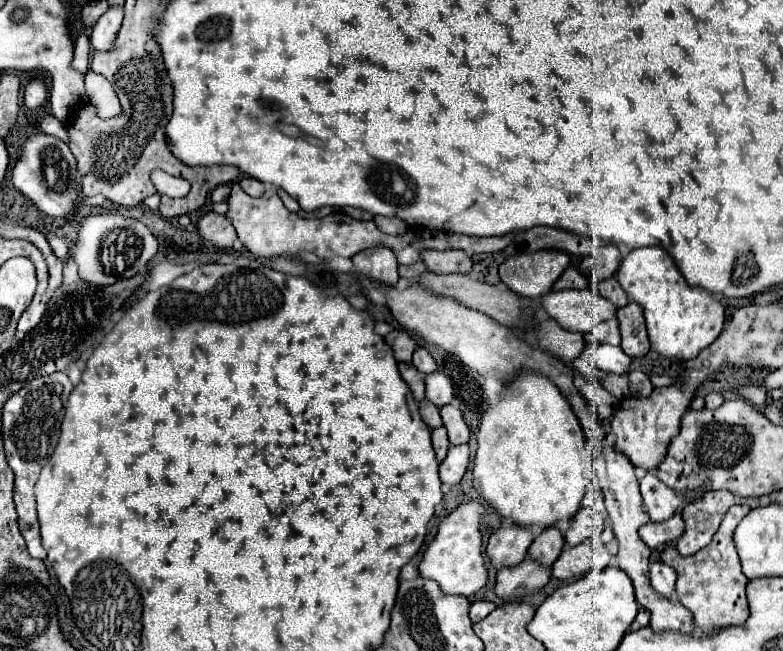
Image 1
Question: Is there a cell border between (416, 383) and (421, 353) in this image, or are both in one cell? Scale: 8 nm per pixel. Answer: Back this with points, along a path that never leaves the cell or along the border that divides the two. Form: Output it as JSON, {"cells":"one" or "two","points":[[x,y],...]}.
{"cells":"two","points":[[412,363],[415,365],[415,368],[419,370],[419,372],[422,372],[426,375]]}

